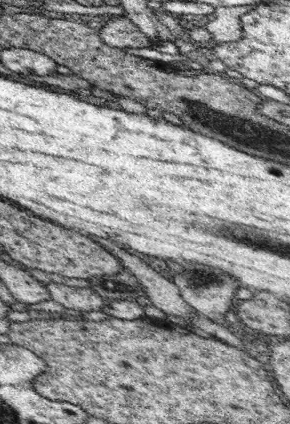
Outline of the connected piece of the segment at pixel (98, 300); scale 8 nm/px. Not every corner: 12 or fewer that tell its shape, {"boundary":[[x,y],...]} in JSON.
{"boundary":[[45,284],[66,309],[99,311],[108,303],[90,288]]}

